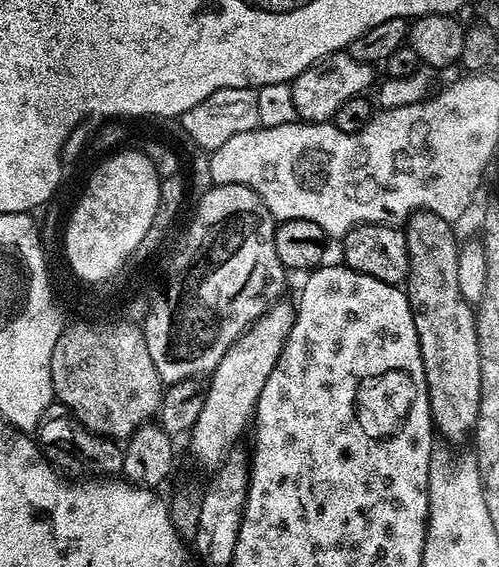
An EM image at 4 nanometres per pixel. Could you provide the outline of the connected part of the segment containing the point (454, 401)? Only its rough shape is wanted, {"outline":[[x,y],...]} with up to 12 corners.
{"outline":[[405,224],[405,281],[436,430],[478,426],[475,311],[452,224]]}

